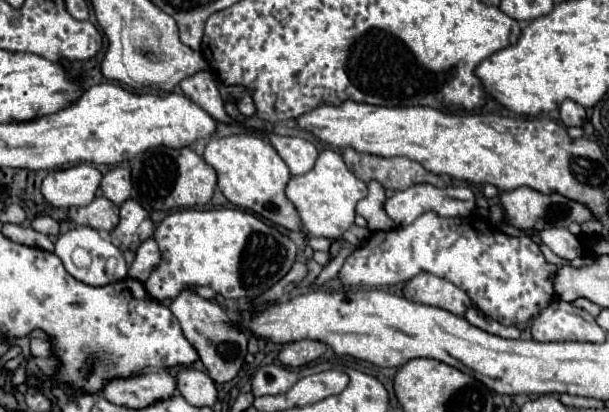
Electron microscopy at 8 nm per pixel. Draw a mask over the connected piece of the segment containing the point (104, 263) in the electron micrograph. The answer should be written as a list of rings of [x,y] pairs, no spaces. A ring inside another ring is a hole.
[[[76,226],[76,228],[72,228],[72,230],[64,232],[64,234],[60,234],[58,240],[56,240],[56,250],[54,250],[54,252],[56,252],[56,256],[62,260],[62,264],[66,266],[68,274],[72,274],[76,280],[80,280],[80,282],[84,282],[84,284],[88,284],[88,286],[106,286],[106,284],[124,280],[124,278],[126,278],[126,272],[128,272],[122,252],[120,252],[110,240],[104,240],[104,238],[100,236],[100,232],[94,230],[94,228],[90,228],[90,226]],[[78,246],[86,248],[86,250],[90,252],[90,256],[92,256],[92,264],[90,264],[88,268],[76,268],[76,266],[72,264],[72,260],[70,260],[72,250],[78,248]]]

